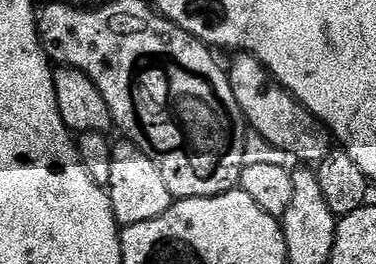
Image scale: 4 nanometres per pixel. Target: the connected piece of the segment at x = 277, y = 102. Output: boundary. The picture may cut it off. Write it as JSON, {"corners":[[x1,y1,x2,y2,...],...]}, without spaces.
{"corners":[[245,53,235,54,231,59,234,60,228,66,230,88,249,130,264,137,264,141,276,149,288,153,291,160,298,162,299,159,302,162,299,164,317,165,325,161,332,150,332,136,322,122,289,91,273,82,258,59]]}

